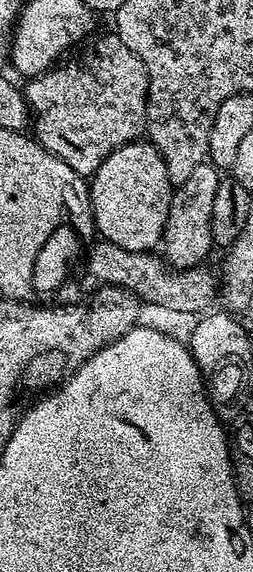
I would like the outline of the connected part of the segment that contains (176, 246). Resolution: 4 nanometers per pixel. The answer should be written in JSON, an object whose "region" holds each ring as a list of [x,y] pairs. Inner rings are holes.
{"region":[[[205,161],[198,165],[187,181],[172,192],[170,213],[166,217],[162,255],[173,268],[183,269],[203,264],[204,259],[214,251],[212,234],[210,233],[210,212],[214,209],[214,196],[218,193],[221,172],[213,163]]]}

